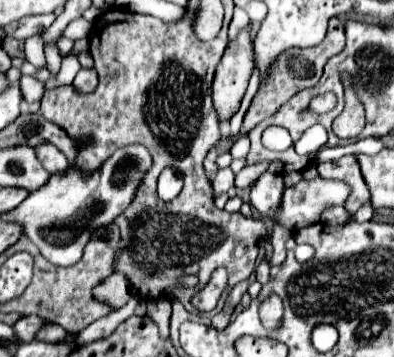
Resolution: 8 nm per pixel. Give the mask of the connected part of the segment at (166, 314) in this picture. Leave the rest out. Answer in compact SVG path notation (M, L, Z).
M164 297L148 301L148 313L146 313L152 321L158 323L158 327L162 329L162 337L168 337L168 321L170 321L170 301L166 301Z

